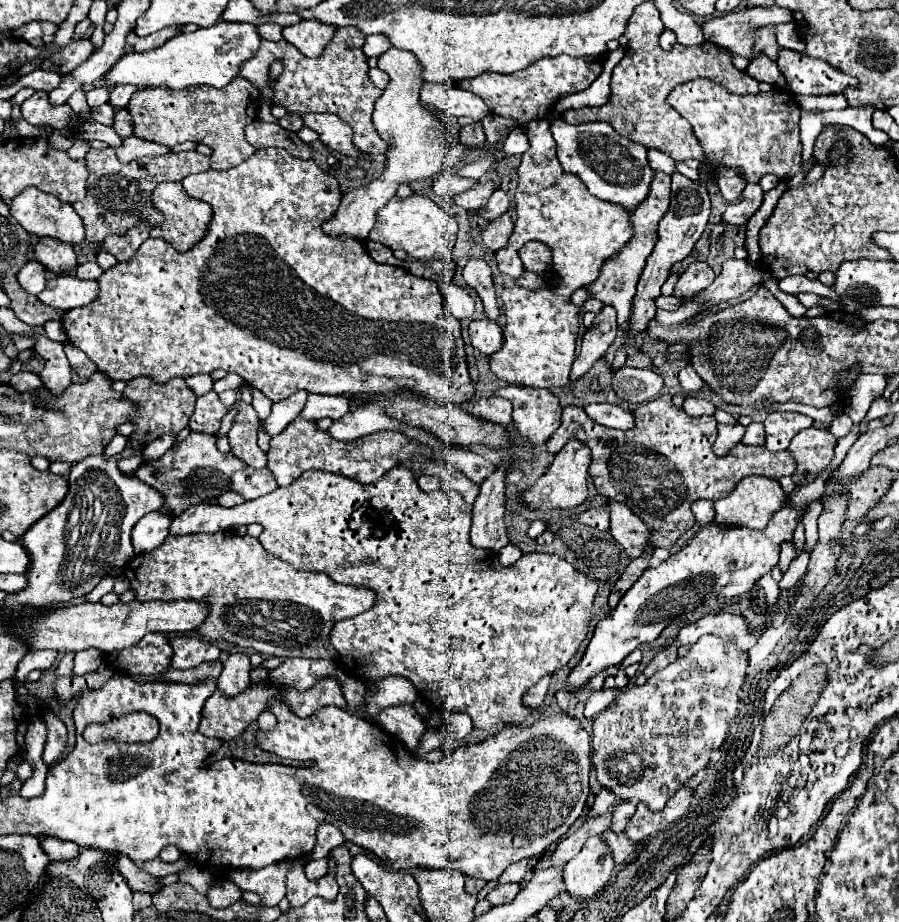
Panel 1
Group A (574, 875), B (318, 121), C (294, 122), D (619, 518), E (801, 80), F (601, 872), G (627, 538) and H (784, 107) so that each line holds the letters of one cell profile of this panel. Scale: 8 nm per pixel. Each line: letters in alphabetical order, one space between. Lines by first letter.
A F
B
C
D G
E
H

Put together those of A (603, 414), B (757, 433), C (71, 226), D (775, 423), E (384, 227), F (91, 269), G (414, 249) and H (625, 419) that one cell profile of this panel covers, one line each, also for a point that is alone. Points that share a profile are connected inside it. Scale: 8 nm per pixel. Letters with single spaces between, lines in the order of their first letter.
A H
B
C
D
E G
F

